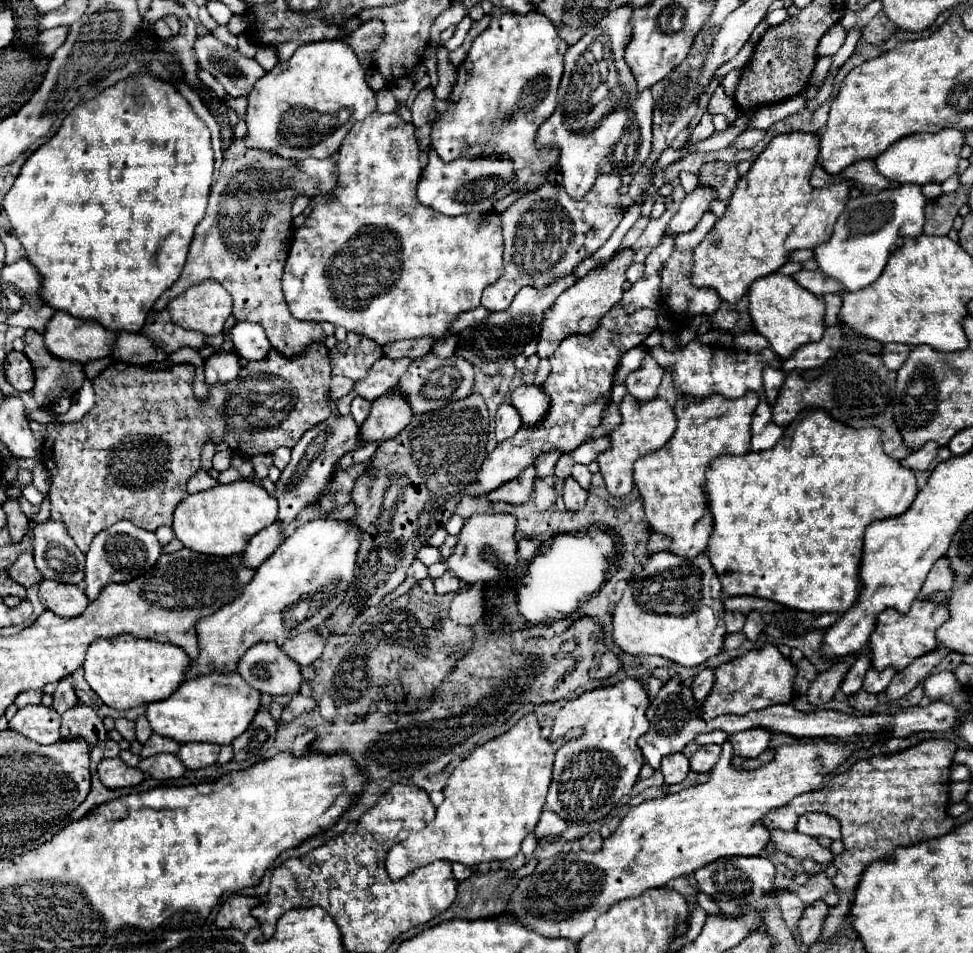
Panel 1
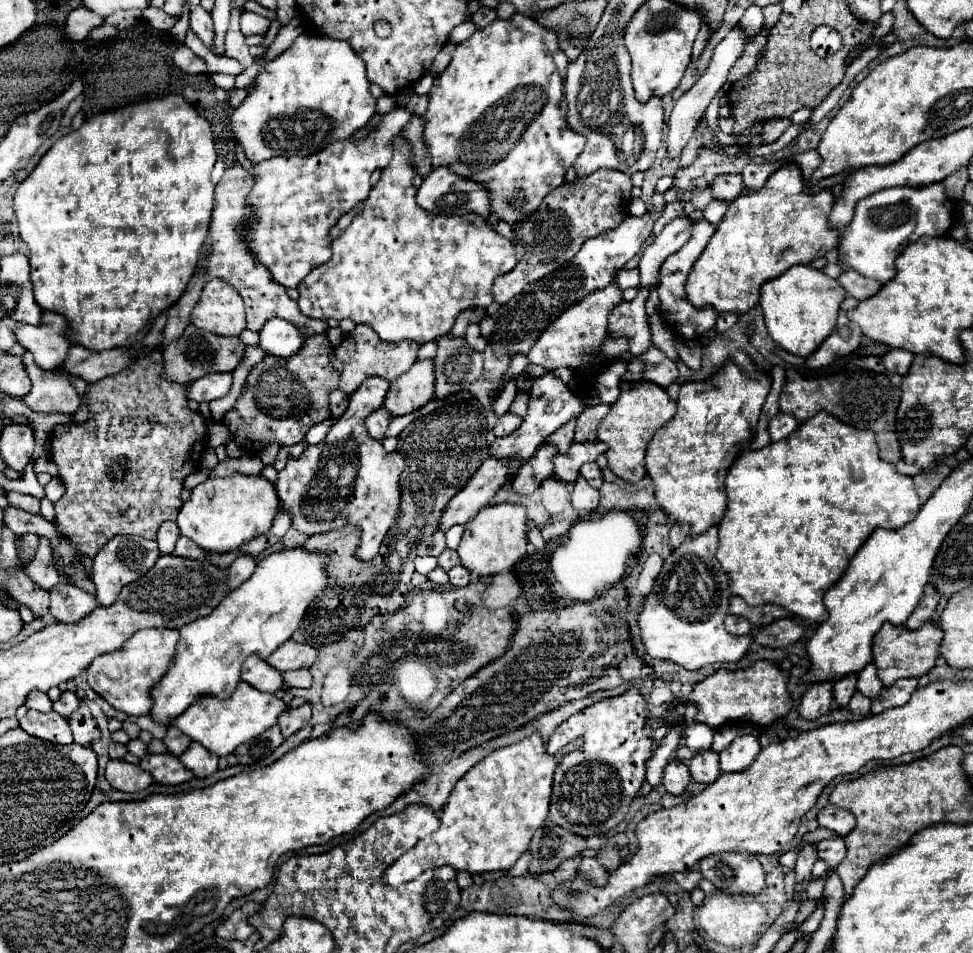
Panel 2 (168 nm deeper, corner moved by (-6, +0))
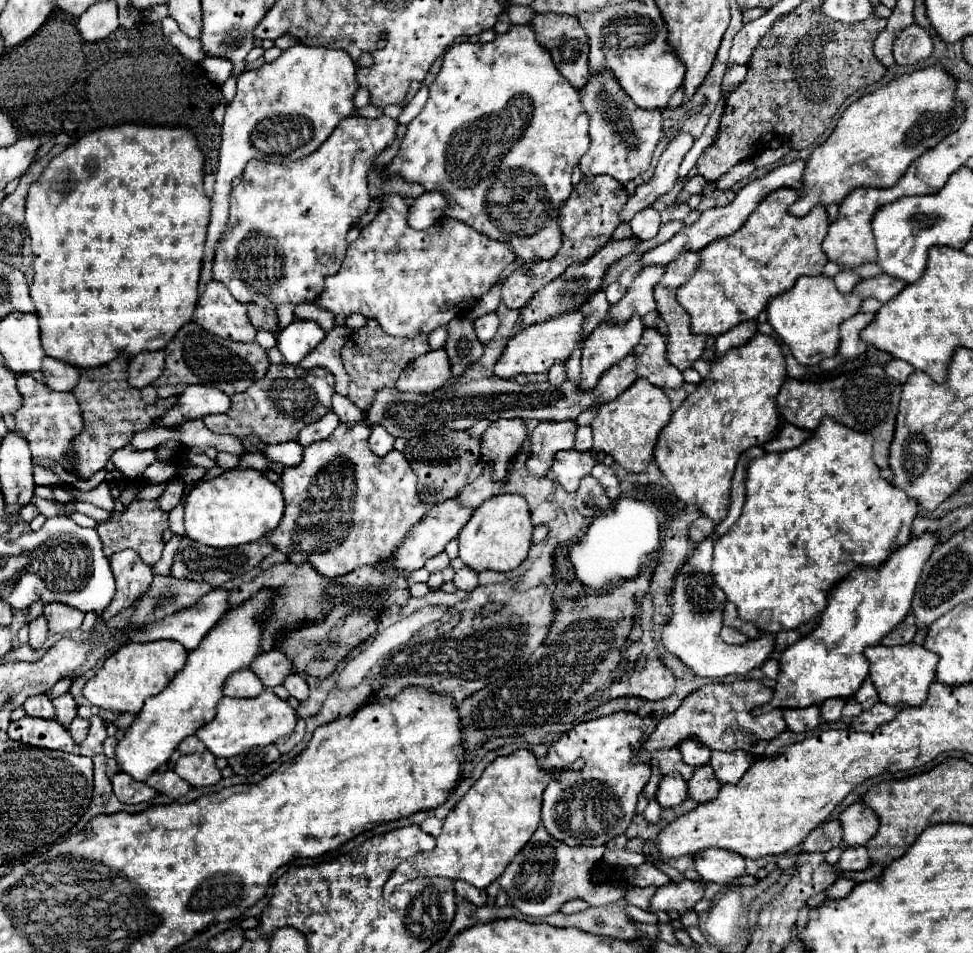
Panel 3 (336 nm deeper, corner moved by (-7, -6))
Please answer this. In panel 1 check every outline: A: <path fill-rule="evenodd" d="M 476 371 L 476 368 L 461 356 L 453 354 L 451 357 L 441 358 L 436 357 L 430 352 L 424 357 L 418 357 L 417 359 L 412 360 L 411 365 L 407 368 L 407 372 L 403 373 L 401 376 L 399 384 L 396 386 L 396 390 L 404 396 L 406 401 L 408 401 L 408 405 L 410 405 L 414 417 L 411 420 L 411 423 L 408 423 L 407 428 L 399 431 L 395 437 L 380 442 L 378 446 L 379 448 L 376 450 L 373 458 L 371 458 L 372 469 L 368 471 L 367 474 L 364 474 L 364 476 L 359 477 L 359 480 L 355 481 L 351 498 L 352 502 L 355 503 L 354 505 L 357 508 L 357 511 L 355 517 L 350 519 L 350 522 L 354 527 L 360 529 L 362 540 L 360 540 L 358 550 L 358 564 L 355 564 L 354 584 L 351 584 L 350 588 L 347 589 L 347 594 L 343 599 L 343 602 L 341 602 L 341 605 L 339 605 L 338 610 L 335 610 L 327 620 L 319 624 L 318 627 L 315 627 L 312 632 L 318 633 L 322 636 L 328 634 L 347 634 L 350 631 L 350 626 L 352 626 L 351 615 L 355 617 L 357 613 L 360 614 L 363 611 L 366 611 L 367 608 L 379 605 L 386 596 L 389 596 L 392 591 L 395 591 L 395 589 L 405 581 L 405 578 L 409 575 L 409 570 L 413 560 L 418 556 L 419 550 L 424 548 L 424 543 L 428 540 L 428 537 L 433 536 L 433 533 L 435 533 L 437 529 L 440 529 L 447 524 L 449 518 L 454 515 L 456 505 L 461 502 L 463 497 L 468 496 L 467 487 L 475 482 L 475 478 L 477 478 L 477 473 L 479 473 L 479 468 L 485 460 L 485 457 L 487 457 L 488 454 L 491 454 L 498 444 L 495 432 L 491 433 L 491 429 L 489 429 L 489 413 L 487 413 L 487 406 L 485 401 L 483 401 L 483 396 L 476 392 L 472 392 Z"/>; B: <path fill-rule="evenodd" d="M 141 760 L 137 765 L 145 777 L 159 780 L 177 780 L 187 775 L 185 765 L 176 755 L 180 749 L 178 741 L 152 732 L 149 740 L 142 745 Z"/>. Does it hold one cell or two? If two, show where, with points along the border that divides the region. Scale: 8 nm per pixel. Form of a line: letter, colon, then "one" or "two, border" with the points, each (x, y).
A: two, border (472, 392), (438, 409), (414, 414)
B: two, border (175, 754), (159, 752), (142, 758)

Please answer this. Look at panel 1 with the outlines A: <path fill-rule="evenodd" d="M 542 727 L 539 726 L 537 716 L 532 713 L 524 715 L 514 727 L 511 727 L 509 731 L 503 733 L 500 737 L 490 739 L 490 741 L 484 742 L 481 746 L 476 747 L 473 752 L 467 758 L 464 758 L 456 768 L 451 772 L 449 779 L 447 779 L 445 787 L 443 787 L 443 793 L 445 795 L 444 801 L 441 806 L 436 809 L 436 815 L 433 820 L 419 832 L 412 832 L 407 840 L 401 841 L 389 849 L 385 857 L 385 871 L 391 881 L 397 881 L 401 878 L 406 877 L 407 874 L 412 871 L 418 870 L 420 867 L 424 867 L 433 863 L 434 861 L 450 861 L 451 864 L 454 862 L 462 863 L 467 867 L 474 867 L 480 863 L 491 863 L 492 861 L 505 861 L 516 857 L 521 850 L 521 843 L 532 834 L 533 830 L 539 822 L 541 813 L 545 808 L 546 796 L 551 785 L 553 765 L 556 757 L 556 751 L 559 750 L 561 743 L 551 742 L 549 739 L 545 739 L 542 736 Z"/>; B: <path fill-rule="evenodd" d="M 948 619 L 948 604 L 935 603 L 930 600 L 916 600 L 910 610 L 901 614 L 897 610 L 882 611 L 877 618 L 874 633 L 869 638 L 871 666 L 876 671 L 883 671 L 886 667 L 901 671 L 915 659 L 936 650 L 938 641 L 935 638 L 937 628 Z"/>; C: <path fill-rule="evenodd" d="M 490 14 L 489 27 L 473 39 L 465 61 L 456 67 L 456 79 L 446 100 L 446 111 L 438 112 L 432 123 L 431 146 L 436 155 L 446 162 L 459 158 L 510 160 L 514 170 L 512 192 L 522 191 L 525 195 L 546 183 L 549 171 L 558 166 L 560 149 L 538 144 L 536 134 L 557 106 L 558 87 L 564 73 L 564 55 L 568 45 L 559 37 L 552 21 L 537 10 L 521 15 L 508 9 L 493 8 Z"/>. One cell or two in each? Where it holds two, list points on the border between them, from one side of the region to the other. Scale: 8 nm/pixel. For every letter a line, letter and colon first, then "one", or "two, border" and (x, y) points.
A: one
B: one
C: one

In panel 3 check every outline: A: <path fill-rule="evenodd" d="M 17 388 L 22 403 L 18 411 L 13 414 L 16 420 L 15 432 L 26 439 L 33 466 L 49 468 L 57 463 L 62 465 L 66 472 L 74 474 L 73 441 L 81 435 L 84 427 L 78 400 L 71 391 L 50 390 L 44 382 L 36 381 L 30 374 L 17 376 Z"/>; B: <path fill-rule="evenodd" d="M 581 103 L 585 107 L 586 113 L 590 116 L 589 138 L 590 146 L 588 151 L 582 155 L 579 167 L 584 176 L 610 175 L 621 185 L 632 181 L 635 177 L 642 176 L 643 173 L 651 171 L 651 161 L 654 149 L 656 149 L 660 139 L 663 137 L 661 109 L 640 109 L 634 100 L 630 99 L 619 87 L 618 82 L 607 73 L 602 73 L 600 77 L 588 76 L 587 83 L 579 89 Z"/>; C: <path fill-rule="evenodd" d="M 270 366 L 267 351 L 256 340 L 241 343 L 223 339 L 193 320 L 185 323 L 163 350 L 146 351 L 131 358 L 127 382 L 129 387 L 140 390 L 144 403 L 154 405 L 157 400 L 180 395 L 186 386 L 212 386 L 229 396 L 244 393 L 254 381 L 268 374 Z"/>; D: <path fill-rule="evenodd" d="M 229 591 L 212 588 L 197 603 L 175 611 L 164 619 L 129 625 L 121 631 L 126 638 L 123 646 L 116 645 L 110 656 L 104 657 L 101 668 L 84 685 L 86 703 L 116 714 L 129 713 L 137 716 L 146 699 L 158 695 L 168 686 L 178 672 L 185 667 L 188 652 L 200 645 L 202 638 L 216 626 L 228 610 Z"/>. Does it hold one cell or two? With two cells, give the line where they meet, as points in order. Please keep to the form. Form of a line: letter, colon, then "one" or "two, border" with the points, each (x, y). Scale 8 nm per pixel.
A: one
B: one
C: two, border (163, 349), (164, 365), (161, 374), (140, 390)
D: two, border (124, 643), (127, 641), (140, 643), (158, 639), (170, 639), (179, 642), (188, 651)

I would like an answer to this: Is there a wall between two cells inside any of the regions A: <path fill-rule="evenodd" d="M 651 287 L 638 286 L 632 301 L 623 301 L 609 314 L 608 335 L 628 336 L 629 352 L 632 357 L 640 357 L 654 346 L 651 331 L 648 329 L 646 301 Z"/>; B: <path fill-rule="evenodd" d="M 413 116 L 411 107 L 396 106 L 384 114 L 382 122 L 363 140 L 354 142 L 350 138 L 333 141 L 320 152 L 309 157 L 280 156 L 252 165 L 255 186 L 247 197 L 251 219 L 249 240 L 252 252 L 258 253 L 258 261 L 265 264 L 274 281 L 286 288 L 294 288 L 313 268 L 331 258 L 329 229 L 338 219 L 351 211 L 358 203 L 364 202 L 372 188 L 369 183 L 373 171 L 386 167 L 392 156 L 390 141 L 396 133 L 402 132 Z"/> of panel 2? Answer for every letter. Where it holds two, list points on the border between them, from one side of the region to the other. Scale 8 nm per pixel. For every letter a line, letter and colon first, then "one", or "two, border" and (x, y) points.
A: one
B: one

